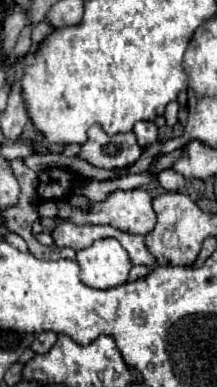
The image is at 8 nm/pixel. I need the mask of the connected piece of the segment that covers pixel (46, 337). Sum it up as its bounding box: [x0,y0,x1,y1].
[31,331,57,353]

